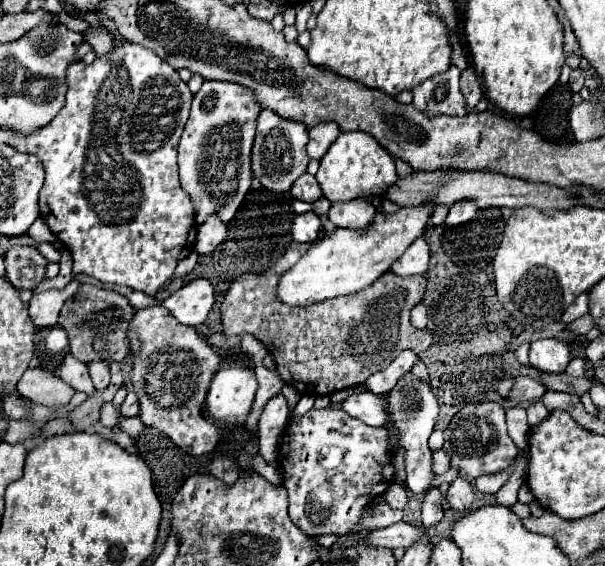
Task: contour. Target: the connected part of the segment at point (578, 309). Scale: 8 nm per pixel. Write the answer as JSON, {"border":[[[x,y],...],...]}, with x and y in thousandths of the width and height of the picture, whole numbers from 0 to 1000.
{"border":[[[974,518],[957,521],[957,525],[950,528],[950,535],[944,535],[944,542],[937,542],[937,549],[931,553],[927,567],[931,567],[931,571],[944,571],[944,567],[950,567],[954,560],[960,560],[960,557],[967,557],[967,553],[974,553]]]}

